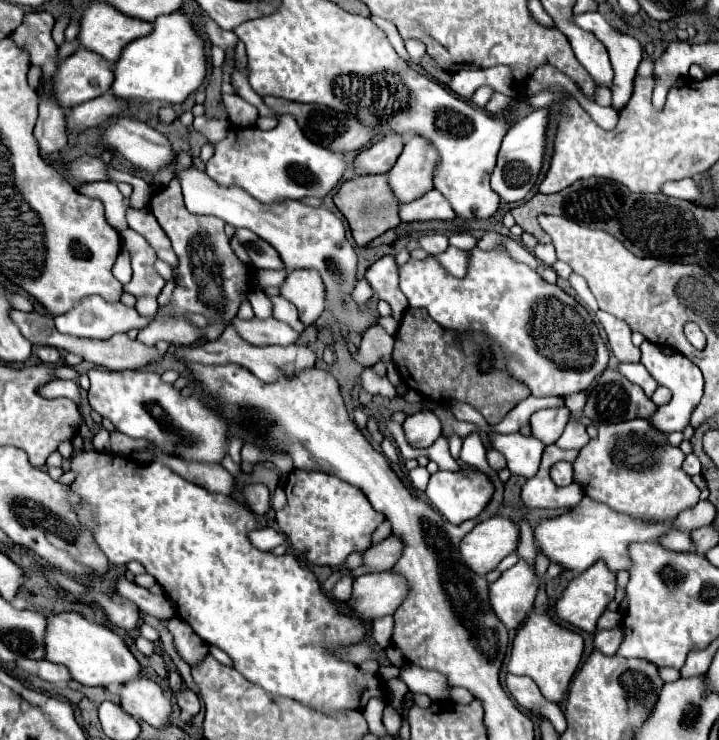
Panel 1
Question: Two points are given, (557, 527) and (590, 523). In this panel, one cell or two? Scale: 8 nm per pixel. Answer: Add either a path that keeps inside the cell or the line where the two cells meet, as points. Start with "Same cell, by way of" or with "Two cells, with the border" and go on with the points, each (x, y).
Same cell, by way of (574, 526)

